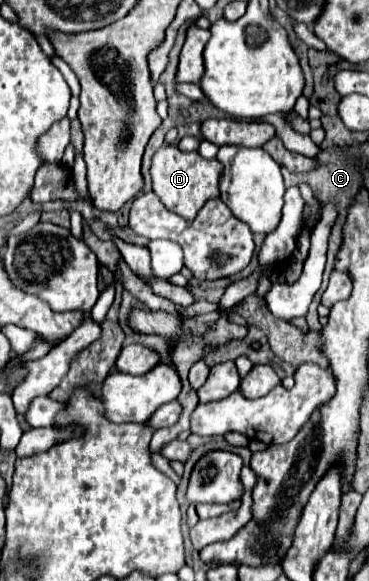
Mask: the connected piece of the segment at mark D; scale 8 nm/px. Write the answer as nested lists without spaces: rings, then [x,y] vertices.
[[[162,146],[152,158],[152,188],[166,208],[192,220],[206,200],[218,196],[218,178],[222,176],[222,164],[218,160],[206,160],[198,152],[182,152],[176,146]]]

